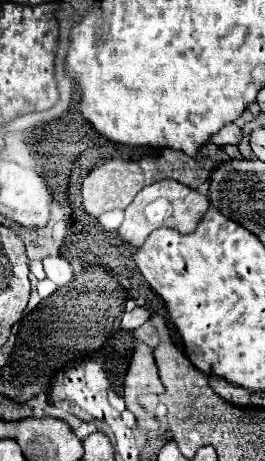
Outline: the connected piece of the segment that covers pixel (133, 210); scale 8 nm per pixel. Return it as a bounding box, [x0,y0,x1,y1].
[118,180,210,248]

